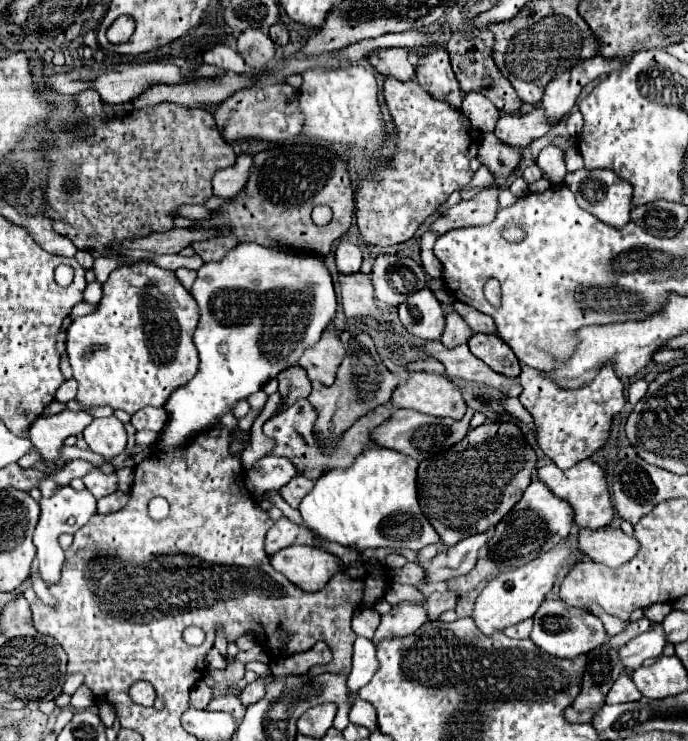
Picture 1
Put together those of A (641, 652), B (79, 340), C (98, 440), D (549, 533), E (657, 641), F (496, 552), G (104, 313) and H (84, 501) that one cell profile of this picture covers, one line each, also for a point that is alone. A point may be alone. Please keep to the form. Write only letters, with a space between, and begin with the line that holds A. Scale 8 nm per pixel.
A E
B G
C
D F
H

